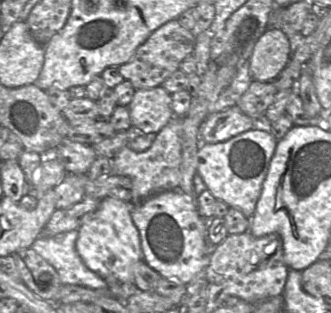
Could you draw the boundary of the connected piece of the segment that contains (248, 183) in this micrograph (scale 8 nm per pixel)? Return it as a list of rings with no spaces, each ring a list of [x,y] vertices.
[[[265,114],[263,121],[255,120],[255,128],[248,130],[246,132],[243,132],[235,137],[230,138],[227,141],[214,143],[214,144],[202,144],[201,148],[198,151],[198,166],[197,166],[197,174],[201,176],[204,183],[206,184],[207,189],[212,193],[212,195],[215,197],[215,199],[222,200],[225,202],[229,207],[239,209],[246,217],[251,218],[251,216],[254,214],[256,209],[256,204],[259,200],[259,197],[261,195],[262,185],[266,178],[266,175],[269,170],[270,162],[272,160],[272,157],[275,153],[275,149],[277,146],[278,141],[276,138],[272,135],[270,132],[270,123],[266,122],[265,120]]]

